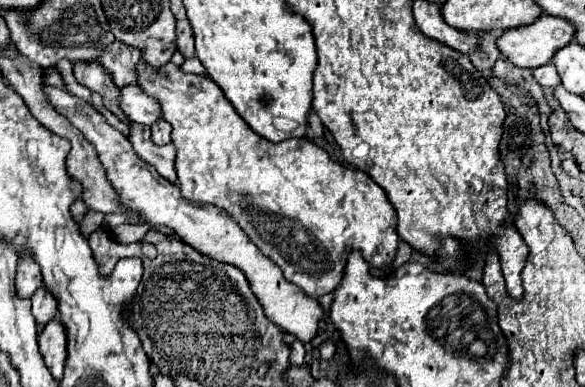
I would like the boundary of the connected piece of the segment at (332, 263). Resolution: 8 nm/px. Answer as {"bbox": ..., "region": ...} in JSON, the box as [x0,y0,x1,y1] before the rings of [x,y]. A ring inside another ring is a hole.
{"bbox":[136,59,398,297],"region":[[[144,59],[138,61],[138,67],[136,67],[136,73],[138,73],[138,87],[154,97],[158,103],[160,103],[160,109],[162,109],[162,119],[168,121],[172,127],[174,127],[174,135],[172,135],[172,143],[176,145],[178,149],[178,155],[176,155],[176,173],[178,173],[178,185],[180,185],[180,191],[186,199],[190,201],[198,201],[198,203],[210,203],[210,205],[216,205],[218,209],[222,209],[224,213],[228,213],[238,225],[240,229],[250,237],[250,241],[254,241],[260,249],[262,255],[266,255],[268,259],[272,259],[284,273],[286,281],[298,285],[306,295],[310,297],[322,297],[326,293],[330,293],[332,289],[336,289],[338,281],[342,279],[342,271],[344,271],[344,265],[346,265],[346,257],[354,251],[354,249],[360,249],[364,253],[364,259],[372,265],[372,267],[384,267],[388,265],[394,255],[396,255],[396,247],[398,247],[398,233],[396,233],[396,211],[394,207],[390,205],[386,193],[382,191],[380,185],[374,185],[372,177],[358,171],[358,169],[350,169],[346,171],[346,167],[342,169],[340,163],[332,161],[328,157],[328,153],[318,147],[316,143],[310,143],[306,137],[292,137],[292,139],[286,139],[286,141],[280,141],[280,143],[272,143],[268,141],[266,137],[260,137],[258,133],[254,133],[250,129],[250,125],[246,125],[246,121],[242,121],[242,117],[236,113],[236,109],[232,107],[232,103],[224,97],[222,89],[208,77],[204,75],[188,75],[188,73],[182,73],[182,69],[174,63],[166,63],[162,65],[162,69],[154,69],[150,67]]]}

